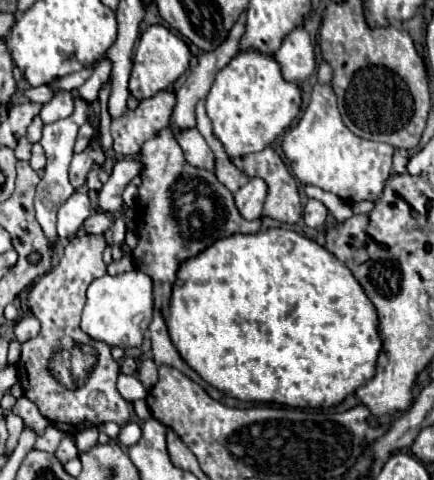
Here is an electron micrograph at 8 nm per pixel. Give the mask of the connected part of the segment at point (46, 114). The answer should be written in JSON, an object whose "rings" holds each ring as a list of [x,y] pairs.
{"rings":[[[55,92],[55,98],[47,104],[43,104],[43,110],[41,110],[41,120],[43,124],[49,124],[49,122],[57,122],[61,118],[67,118],[69,114],[73,112],[73,100],[69,96],[69,92]]]}

